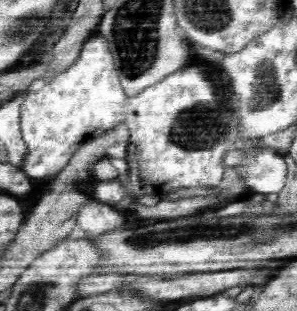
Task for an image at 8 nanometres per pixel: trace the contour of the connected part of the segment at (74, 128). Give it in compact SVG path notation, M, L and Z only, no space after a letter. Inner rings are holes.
M96 32L84 43L75 63L66 70L59 73L43 89L27 91L20 107L20 128L28 151L19 169L31 179L41 181L52 179L86 141L100 136L119 122L125 122L130 131L125 157L129 166L129 184L125 186L117 183L117 178L98 181L93 179L90 192L99 201L115 207L127 195L132 197L153 195L163 199L163 195L169 195L181 187L217 187L223 181L226 169L223 157L227 151L233 149L233 145L237 145L237 113L233 113L217 94L216 89L219 87L217 81L220 79L215 77L213 69L209 71L199 67L179 69L159 83L137 93L135 97L127 97L121 88L107 40Z

